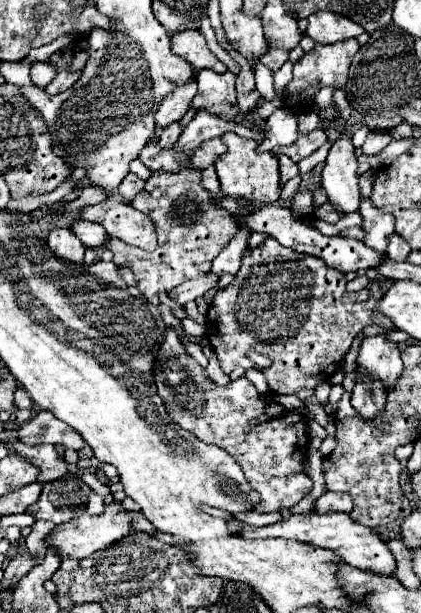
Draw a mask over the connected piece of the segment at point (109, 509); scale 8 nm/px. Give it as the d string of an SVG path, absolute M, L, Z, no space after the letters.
M108 503L104 507L104 513L100 515L90 515L86 509L82 513L78 513L78 517L74 517L74 521L66 521L62 525L56 525L52 529L52 533L48 535L50 539L50 547L56 549L62 557L72 557L72 559L86 559L90 557L94 551L106 549L108 545L112 545L114 541L130 535L132 531L132 513L126 511L122 507L122 503Z

